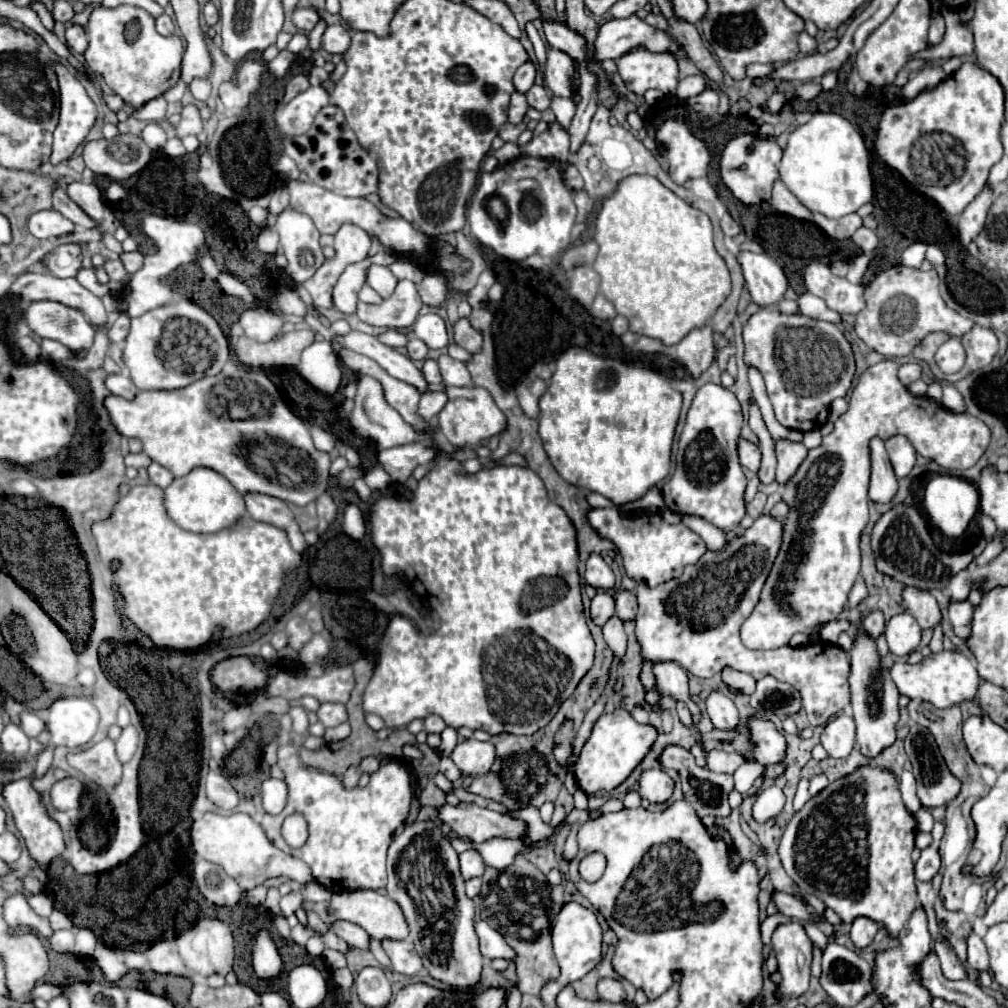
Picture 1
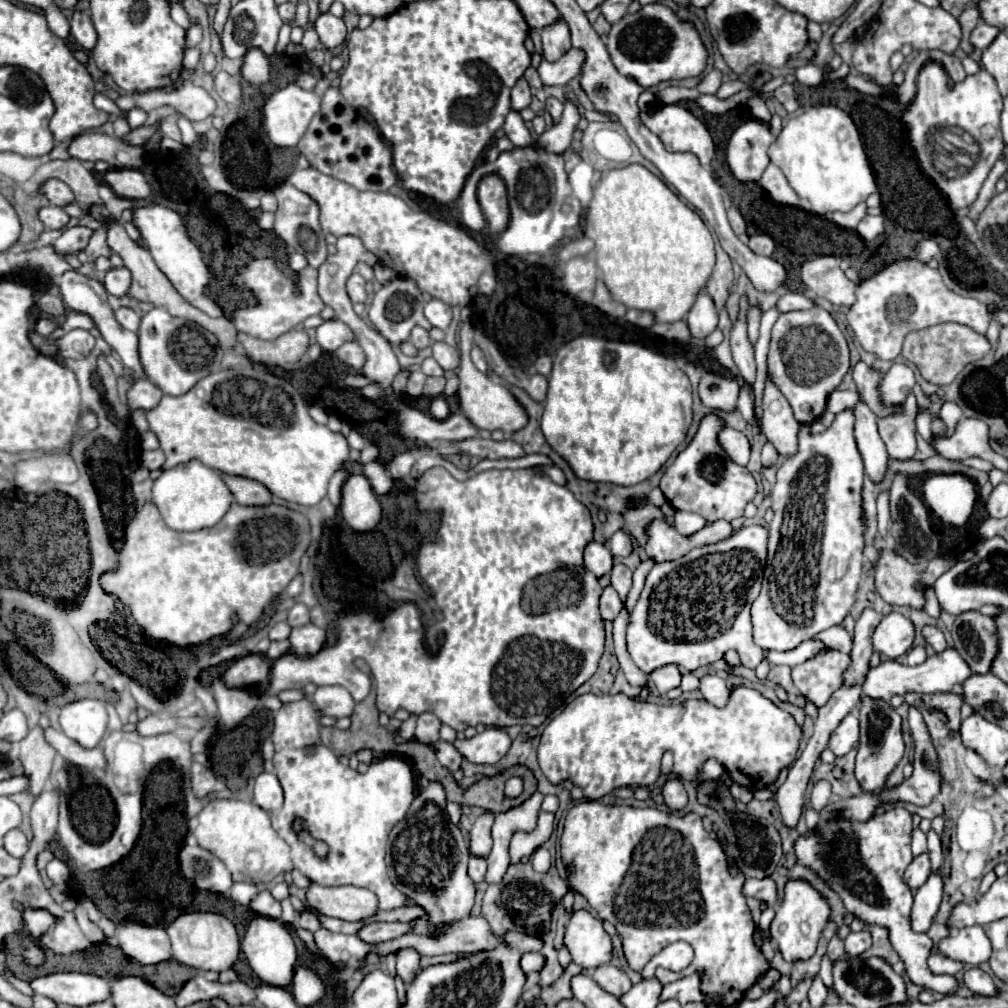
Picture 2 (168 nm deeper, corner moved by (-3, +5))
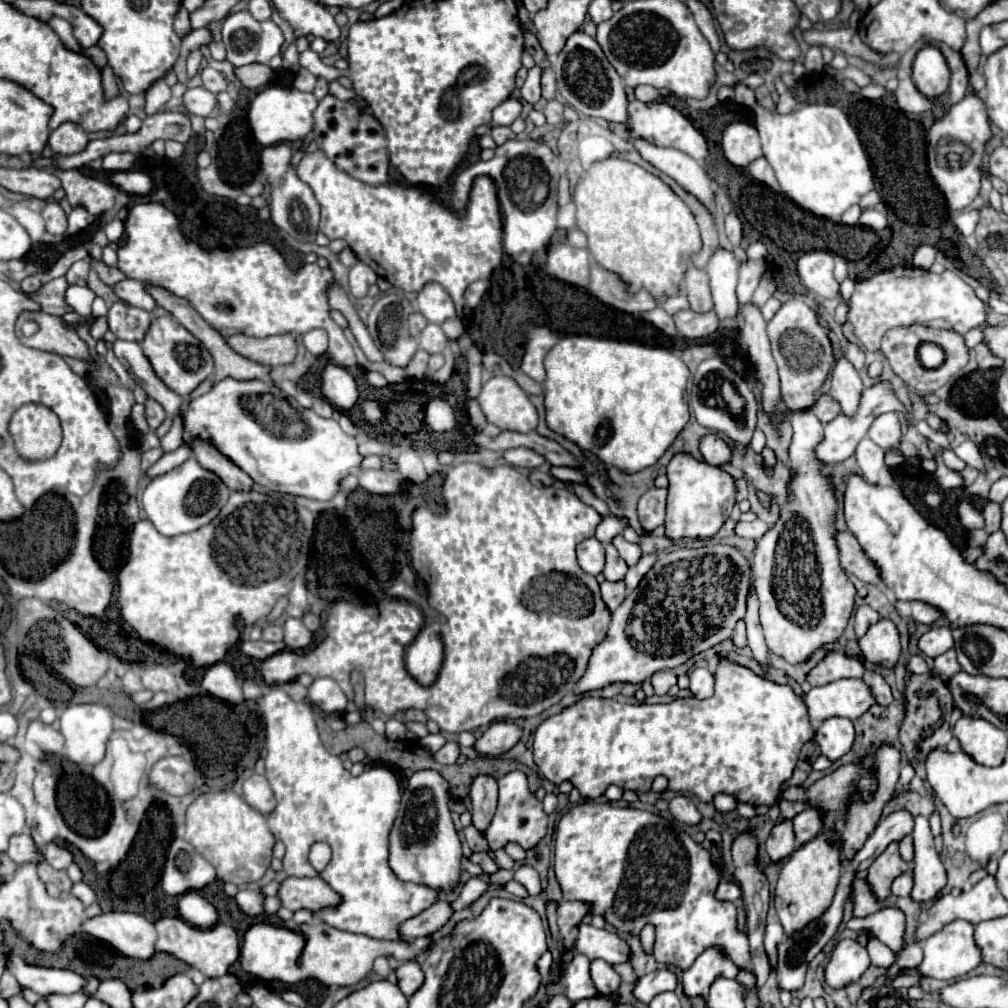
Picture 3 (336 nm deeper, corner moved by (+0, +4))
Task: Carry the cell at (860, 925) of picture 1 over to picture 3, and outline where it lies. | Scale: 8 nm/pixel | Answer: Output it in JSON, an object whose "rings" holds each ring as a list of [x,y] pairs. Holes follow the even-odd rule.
{"rings":[[[841,939],[825,967],[825,983],[831,989],[845,989],[847,985],[857,983],[869,965],[865,947],[861,947],[857,941]]]}

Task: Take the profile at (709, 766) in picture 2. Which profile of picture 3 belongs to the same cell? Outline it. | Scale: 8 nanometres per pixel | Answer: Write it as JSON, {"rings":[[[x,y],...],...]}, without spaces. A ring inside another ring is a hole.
{"rings":[[[719,793],[715,799],[713,799],[713,805],[719,813],[731,813],[735,807],[737,807],[737,801],[731,797],[731,795],[725,795],[725,793]]]}

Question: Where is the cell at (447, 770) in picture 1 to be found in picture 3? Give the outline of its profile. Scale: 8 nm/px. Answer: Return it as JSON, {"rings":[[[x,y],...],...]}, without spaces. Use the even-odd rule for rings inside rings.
{"rings":[[[447,741],[437,753],[433,753],[435,761],[443,763],[443,765],[453,765],[459,757],[459,743],[453,743],[453,741]]]}

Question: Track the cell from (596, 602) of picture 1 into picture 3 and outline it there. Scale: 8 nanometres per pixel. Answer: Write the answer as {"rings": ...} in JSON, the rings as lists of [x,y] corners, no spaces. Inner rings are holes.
{"rings":[[[603,581],[601,583],[603,601],[607,603],[611,611],[615,611],[621,605],[621,601],[625,599],[625,593],[627,593],[627,587],[623,581]]]}

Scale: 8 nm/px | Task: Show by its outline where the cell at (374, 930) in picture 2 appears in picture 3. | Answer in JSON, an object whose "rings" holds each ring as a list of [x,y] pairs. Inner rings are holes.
{"rings":[[[437,901],[435,905],[431,905],[429,909],[425,909],[423,913],[419,913],[413,919],[407,919],[401,925],[401,933],[409,939],[417,939],[417,937],[425,937],[425,935],[433,935],[437,929],[441,929],[449,917],[453,915],[453,909],[447,901]]]}

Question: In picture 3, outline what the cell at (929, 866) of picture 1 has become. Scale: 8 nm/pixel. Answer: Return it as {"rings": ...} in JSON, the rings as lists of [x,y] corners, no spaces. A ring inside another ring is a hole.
{"rings":[[[907,871],[907,873],[899,875],[899,877],[893,881],[891,893],[893,893],[893,895],[903,895],[903,897],[907,897],[907,895],[911,893],[911,887],[913,887],[913,877],[911,877],[911,871]]]}

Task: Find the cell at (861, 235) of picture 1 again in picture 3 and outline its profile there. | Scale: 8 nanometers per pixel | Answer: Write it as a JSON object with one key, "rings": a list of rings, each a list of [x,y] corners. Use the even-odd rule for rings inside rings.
{"rings":[[[863,209],[859,223],[873,229],[873,231],[881,231],[887,227],[887,213],[881,213],[877,209]]]}

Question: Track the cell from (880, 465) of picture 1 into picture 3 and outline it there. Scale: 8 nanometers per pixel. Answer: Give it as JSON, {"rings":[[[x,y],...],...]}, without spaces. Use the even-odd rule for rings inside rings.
{"rings":[[[817,313],[817,319],[827,329],[827,335],[829,335],[831,345],[833,345],[833,357],[835,357],[833,369],[831,369],[831,389],[829,389],[829,395],[835,397],[841,403],[841,409],[843,409],[845,415],[853,415],[857,405],[859,405],[861,391],[863,391],[861,377],[853,369],[853,365],[849,365],[849,361],[845,359],[839,339],[835,337],[835,333],[831,331],[829,323],[823,319],[821,313]]]}

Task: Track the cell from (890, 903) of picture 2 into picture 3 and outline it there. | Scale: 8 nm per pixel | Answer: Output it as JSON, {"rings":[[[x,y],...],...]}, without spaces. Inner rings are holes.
{"rings":[[[891,843],[885,853],[881,853],[881,857],[877,857],[877,861],[873,861],[873,865],[869,867],[869,877],[867,883],[871,885],[873,893],[879,899],[885,899],[891,895],[891,883],[895,877],[899,877],[901,873],[905,873],[909,869],[909,863],[905,863],[899,853],[897,853],[897,843]]]}

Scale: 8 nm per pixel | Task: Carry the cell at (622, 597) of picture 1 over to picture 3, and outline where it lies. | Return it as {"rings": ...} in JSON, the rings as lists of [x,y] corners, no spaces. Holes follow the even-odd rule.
{"rings":[[[605,543],[605,569],[603,575],[607,581],[621,581],[627,573],[627,563],[619,557],[613,543]]]}

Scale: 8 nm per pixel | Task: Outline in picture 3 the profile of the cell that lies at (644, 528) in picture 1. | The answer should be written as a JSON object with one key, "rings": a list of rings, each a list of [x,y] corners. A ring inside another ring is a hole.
{"rings":[[[755,519],[755,521],[751,521],[751,523],[739,521],[739,523],[737,523],[737,529],[735,529],[735,533],[737,533],[739,537],[747,537],[747,539],[761,539],[767,531],[769,531],[769,523],[761,521],[761,519]]]}

